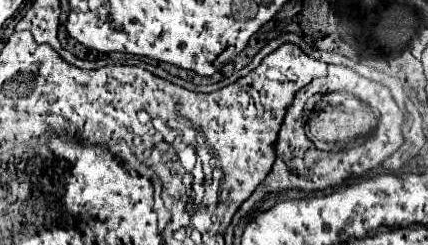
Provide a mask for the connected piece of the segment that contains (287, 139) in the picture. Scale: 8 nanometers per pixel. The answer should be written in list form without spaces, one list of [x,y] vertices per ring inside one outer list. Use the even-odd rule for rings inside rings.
[[[329,65],[329,75],[323,79],[311,81],[307,87],[299,89],[299,93],[293,99],[293,105],[287,109],[283,127],[279,131],[279,141],[277,141],[277,161],[263,181],[265,189],[303,189],[303,191],[321,191],[333,185],[345,183],[351,175],[363,175],[373,167],[379,167],[383,159],[387,159],[397,147],[403,143],[401,135],[401,123],[403,123],[403,113],[399,111],[397,103],[393,101],[391,93],[387,87],[377,85],[355,71],[339,65]],[[329,91],[345,91],[357,99],[363,99],[369,107],[373,107],[379,113],[379,123],[375,131],[357,147],[343,149],[343,151],[331,151],[331,153],[319,153],[315,145],[307,145],[307,137],[303,131],[303,107],[305,101],[317,93],[329,93]]]

